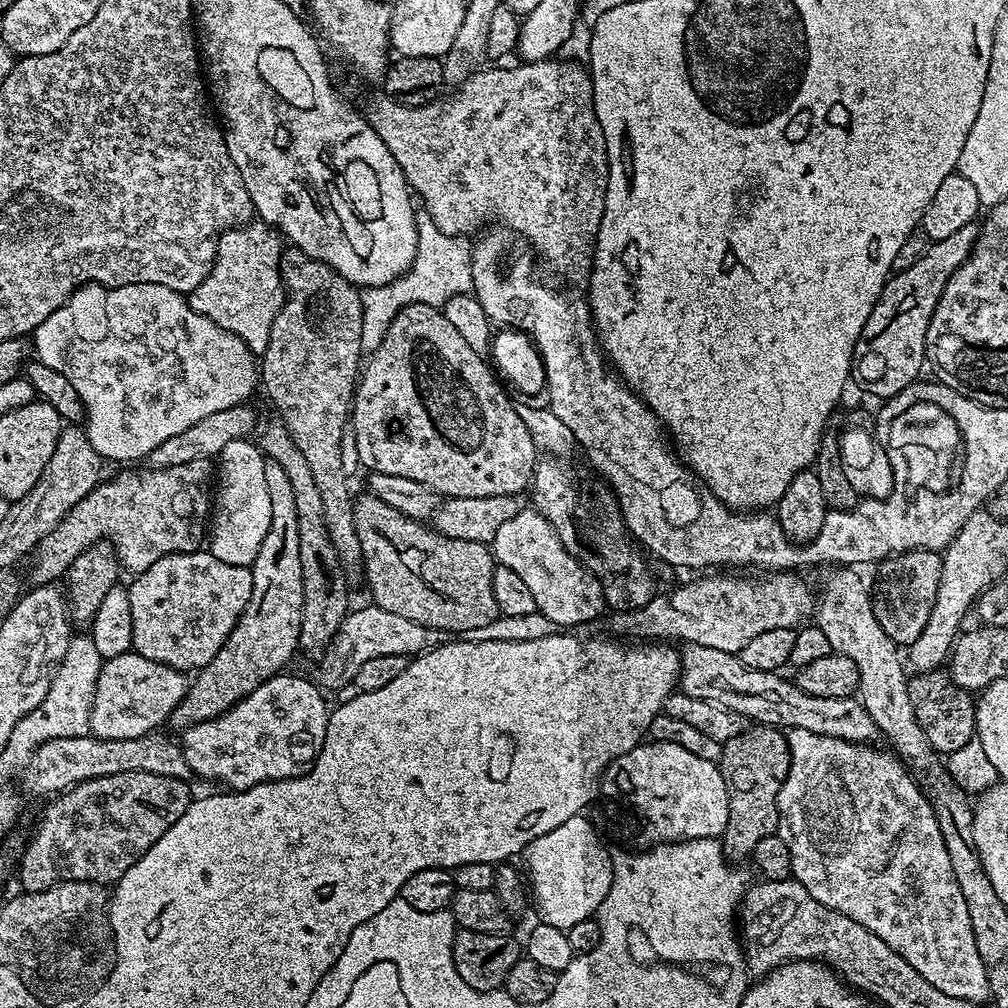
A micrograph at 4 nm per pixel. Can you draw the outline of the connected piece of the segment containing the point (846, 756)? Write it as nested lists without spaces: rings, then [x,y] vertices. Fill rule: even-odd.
[[[789,728],[786,735],[792,761],[786,774],[786,782],[778,794],[778,834],[782,842],[786,842],[786,850],[790,850],[792,876],[799,884],[806,886],[810,898],[818,898],[822,906],[830,906],[830,910],[838,910],[846,914],[846,918],[854,918],[854,922],[866,926],[870,934],[878,934],[878,938],[882,938],[882,942],[886,942],[890,950],[902,954],[902,958],[906,958],[906,962],[910,962],[910,966],[914,966],[914,970],[918,970],[922,978],[930,982],[930,986],[938,986],[938,990],[942,990],[942,994],[950,994],[950,998],[962,998],[966,1002],[983,1005],[983,1000],[987,1001],[992,995],[988,967],[982,962],[982,954],[978,954],[978,942],[974,938],[974,926],[970,926],[970,910],[966,906],[966,898],[962,898],[962,889],[958,887],[958,882],[954,878],[954,866],[950,866],[946,842],[942,838],[942,830],[938,830],[938,818],[921,785],[913,779],[909,769],[891,751],[888,753],[880,748],[872,748],[876,746],[871,743],[830,738],[822,734],[812,734],[810,730],[801,728]]]

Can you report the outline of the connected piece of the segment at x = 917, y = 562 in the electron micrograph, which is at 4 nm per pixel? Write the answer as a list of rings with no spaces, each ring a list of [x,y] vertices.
[[[916,550],[901,552],[899,556],[890,556],[878,564],[880,573],[876,576],[876,588],[871,593],[872,609],[878,618],[878,626],[890,634],[897,646],[912,644],[926,622],[930,622],[930,612],[934,610],[934,598],[938,598],[938,582],[942,578],[944,565],[940,552]]]

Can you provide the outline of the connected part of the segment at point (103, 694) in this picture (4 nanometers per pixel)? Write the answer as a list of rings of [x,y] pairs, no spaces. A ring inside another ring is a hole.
[[[137,652],[118,654],[100,665],[94,690],[94,700],[88,722],[89,733],[103,740],[142,738],[147,732],[157,731],[172,716],[188,692],[189,677],[169,664],[150,662]]]

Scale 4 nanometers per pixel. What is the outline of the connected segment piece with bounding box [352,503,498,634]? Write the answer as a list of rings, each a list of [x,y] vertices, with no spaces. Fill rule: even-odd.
[[[353,503],[352,517],[358,530],[360,543],[360,559],[364,576],[368,579],[368,592],[371,603],[377,604],[382,610],[390,610],[390,614],[399,614],[402,618],[410,618],[410,622],[418,622],[427,628],[438,628],[446,634],[467,634],[470,630],[478,630],[478,626],[486,626],[494,622],[498,615],[494,598],[490,598],[488,590],[478,596],[474,602],[474,610],[466,610],[464,606],[456,606],[450,602],[442,602],[432,590],[424,584],[430,584],[422,570],[422,562],[408,548],[398,548],[384,532],[364,522],[358,514],[358,506]]]

